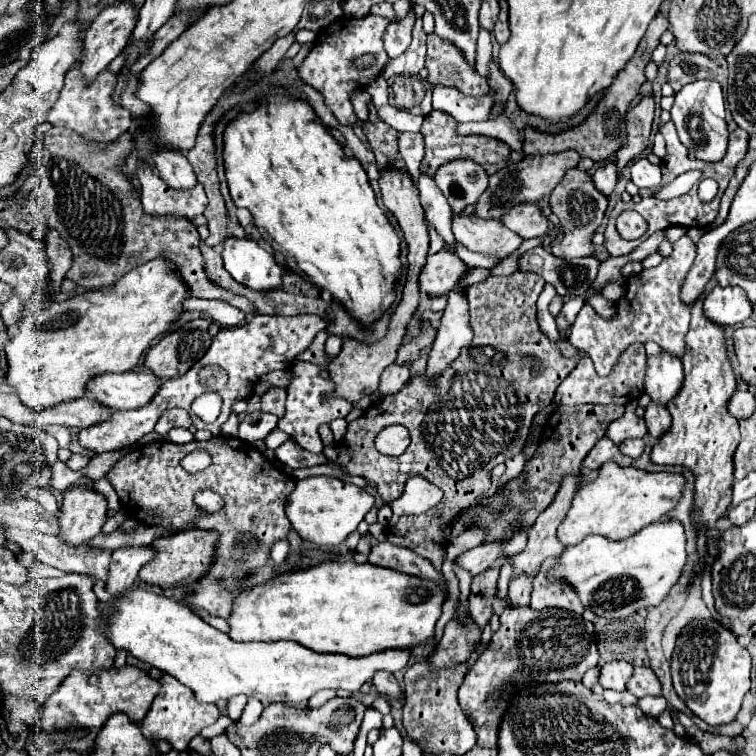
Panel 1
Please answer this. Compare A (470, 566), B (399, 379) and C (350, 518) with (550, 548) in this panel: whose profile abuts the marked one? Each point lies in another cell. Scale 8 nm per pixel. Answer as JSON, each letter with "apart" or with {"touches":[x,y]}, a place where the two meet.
{"A":{"touches":[522,549]},"B":"apart","C":"apart"}

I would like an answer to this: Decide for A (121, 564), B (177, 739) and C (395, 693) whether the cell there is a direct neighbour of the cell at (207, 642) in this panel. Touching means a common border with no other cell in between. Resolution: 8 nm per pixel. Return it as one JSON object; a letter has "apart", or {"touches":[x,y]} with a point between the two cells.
{"A":{"touches":[123,592]},"B":{"touches":[187,687]},"C":{"touches":[383,671]}}

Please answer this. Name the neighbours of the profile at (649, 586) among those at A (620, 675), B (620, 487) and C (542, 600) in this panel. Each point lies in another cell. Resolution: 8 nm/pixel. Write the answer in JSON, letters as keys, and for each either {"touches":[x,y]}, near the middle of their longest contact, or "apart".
{"A":"apart","B":{"touches":[612,539]},"C":{"touches":[565,583]}}

